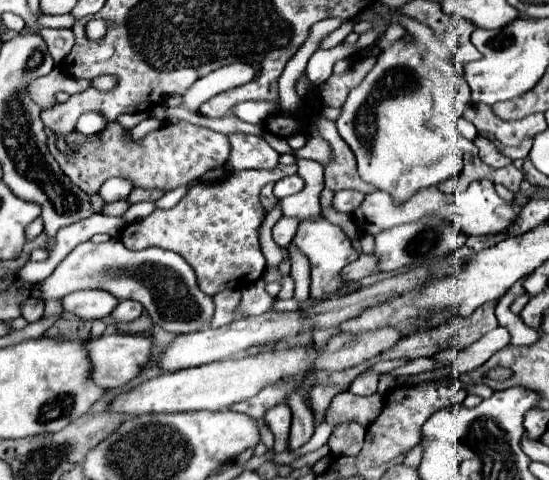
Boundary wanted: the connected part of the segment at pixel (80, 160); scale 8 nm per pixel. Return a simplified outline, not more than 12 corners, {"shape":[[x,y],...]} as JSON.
{"shape":[[108,122],[52,150],[86,194],[112,176],[172,190],[222,168],[226,134],[188,122],[132,140]]}

